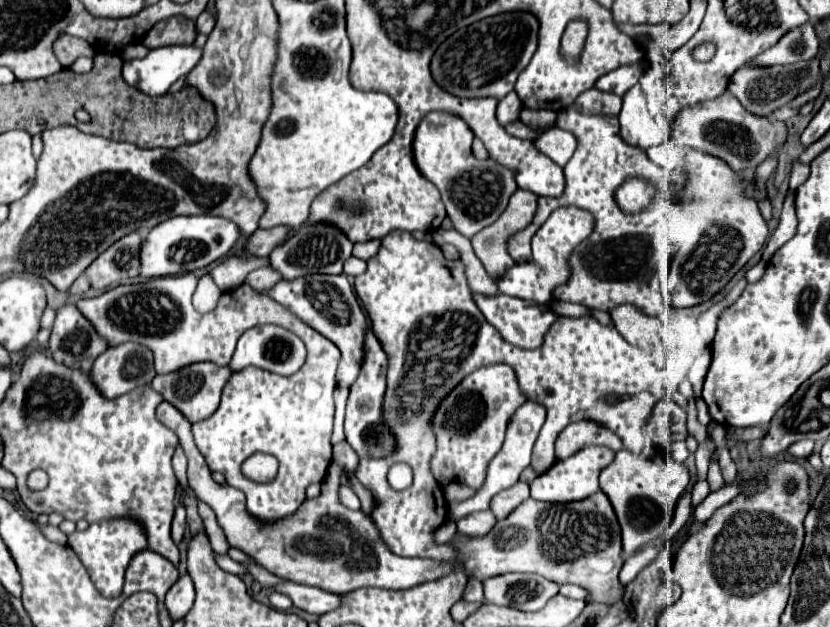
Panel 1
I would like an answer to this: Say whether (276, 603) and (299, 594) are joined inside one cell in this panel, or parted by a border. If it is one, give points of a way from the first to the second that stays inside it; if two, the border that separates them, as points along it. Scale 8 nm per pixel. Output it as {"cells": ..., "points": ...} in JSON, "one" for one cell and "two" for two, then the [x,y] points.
{"cells":"two","points":[[273,592],[284,593],[287,597],[289,597],[289,599],[293,602],[293,609]]}

